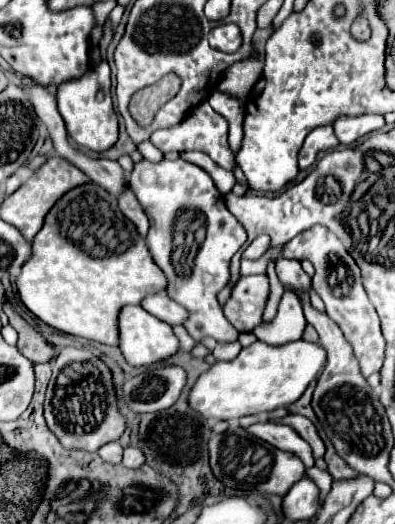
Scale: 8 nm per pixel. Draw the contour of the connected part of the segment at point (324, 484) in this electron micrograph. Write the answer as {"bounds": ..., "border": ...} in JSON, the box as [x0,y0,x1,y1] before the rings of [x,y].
{"bounds":[306,466,333,507],"border":[[[317,466],[307,469],[306,474],[316,483],[316,485],[318,485],[318,488],[320,489],[320,507],[322,507],[324,499],[331,489],[333,479],[327,470],[321,470]]]}

